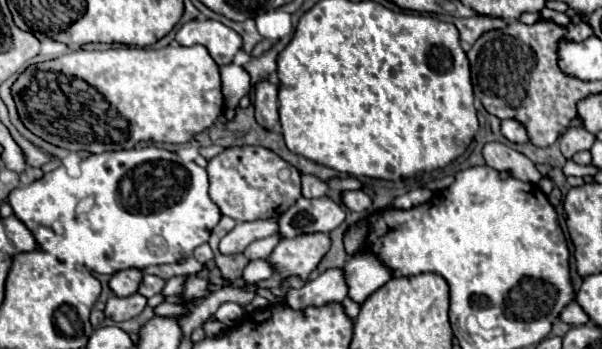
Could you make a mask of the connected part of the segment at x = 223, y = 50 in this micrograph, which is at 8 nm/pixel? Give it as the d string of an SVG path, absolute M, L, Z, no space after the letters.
M194 19L184 23L176 33L176 41L188 47L204 45L220 67L232 63L234 55L242 47L242 37L234 29L210 19Z

